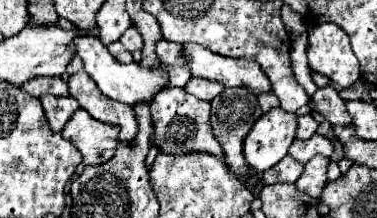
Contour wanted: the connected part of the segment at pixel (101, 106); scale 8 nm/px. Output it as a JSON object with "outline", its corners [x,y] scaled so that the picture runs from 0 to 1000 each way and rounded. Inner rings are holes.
{"outline":[[[207,326],[202,344],[191,344],[180,390],[186,390],[186,436],[207,454],[212,491],[228,500],[249,546],[318,583],[318,610],[313,610],[318,656],[345,665],[361,638],[366,555],[355,537],[350,491],[340,491],[334,472],[308,472],[281,436],[265,436],[265,417],[255,417],[255,381],[244,381],[244,362],[223,344],[223,326]]]}

